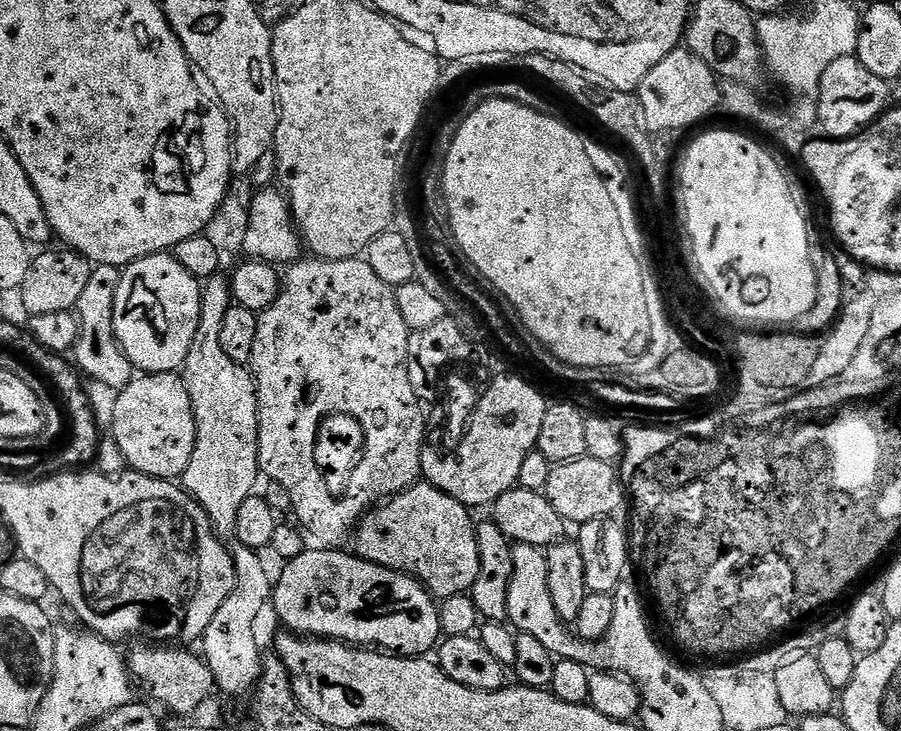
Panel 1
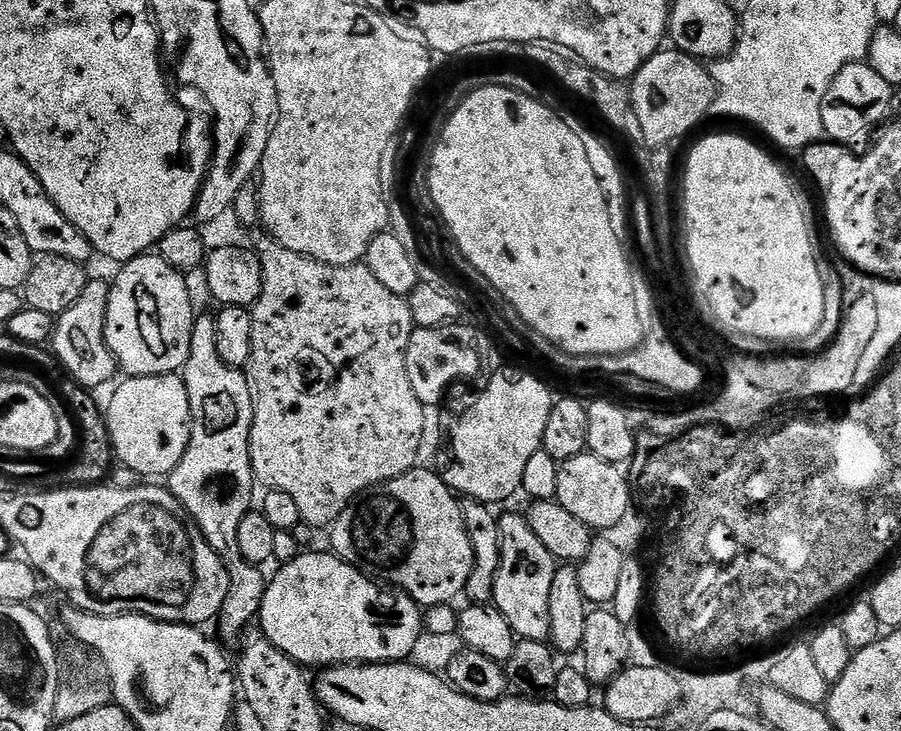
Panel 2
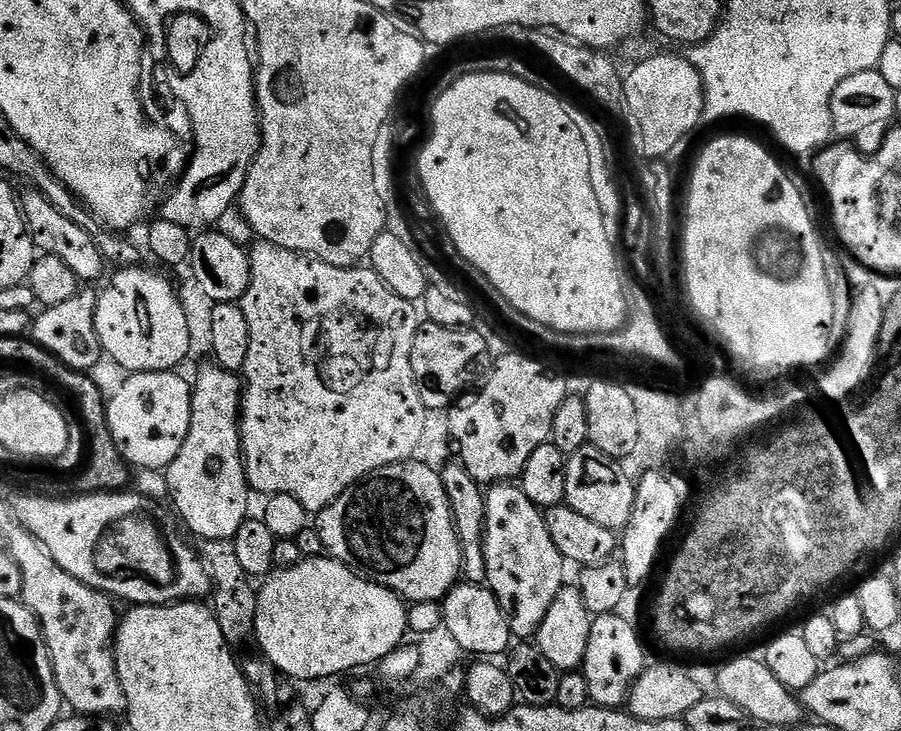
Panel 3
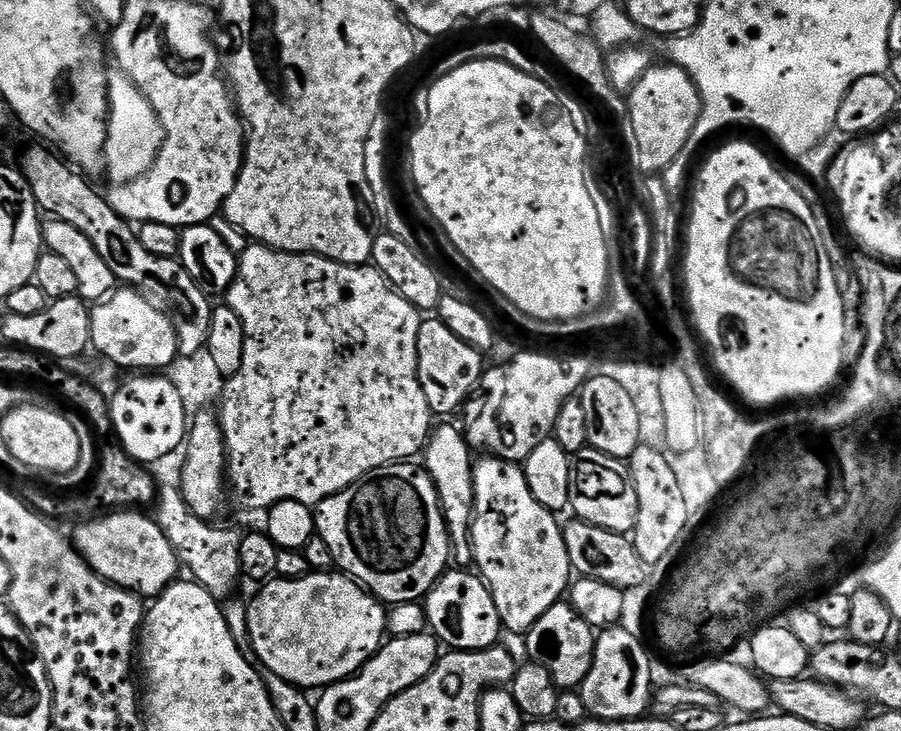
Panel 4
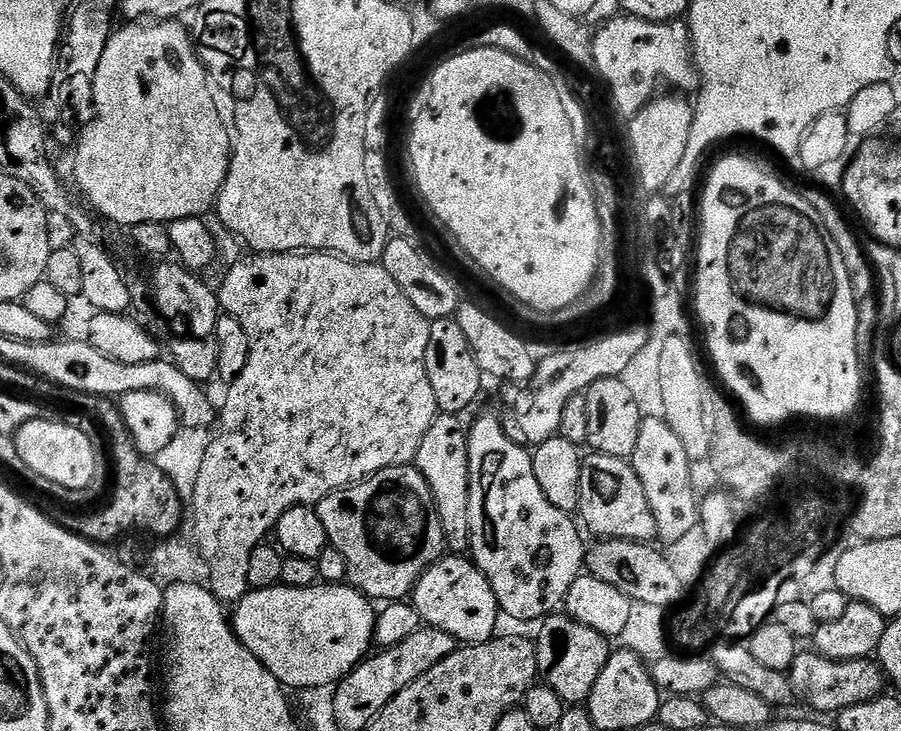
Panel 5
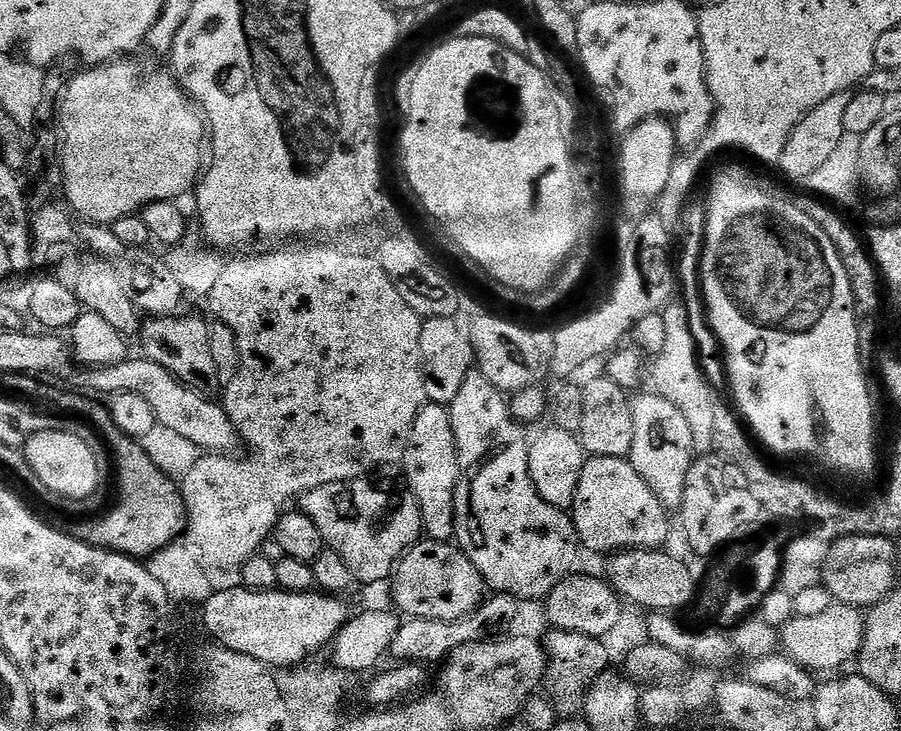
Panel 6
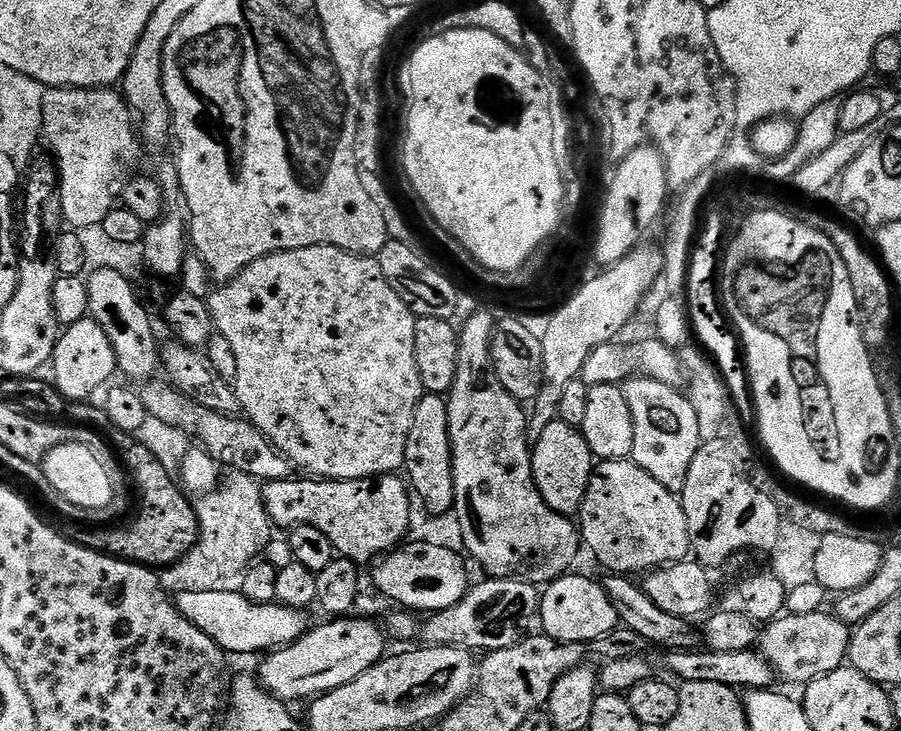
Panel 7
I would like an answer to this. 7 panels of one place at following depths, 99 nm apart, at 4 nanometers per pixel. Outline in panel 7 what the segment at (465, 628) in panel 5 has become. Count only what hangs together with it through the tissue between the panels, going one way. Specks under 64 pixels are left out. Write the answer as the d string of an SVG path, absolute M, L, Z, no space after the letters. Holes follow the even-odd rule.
M413 539L401 543L375 561L376 569L372 580L376 588L396 606L413 613L431 614L454 606L470 587L468 568L464 565L465 557L445 547L430 546L429 543Z

